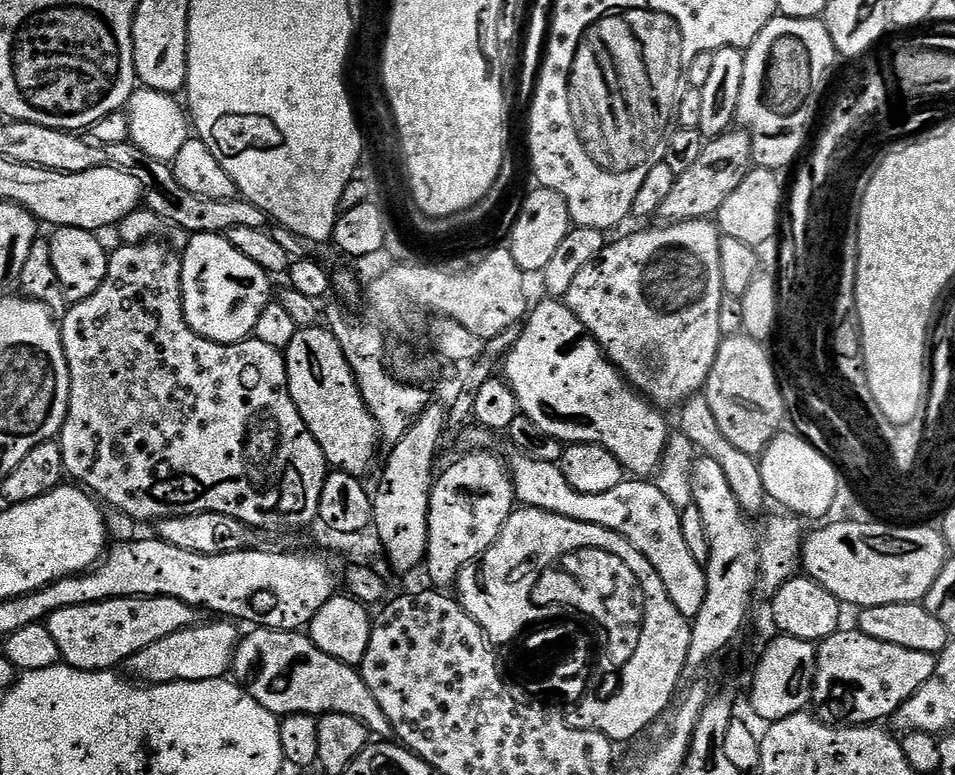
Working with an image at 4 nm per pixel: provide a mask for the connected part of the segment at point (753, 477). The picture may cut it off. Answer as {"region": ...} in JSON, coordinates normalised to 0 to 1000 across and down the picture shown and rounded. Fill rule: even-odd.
{"region":[[[730,508],[717,516],[711,532],[711,556],[718,565],[723,565],[725,578],[732,587],[742,588],[745,594],[752,596],[756,612],[760,612],[760,622],[764,627],[764,632],[769,632],[769,643],[773,645],[775,657],[780,663],[798,659],[800,648],[802,649],[805,641],[799,630],[798,612],[795,606],[796,595],[785,586],[777,586],[777,581],[773,581],[773,575],[766,574],[764,565],[760,565],[760,560],[756,560],[756,554],[748,539],[748,529],[743,529],[740,510]]]}

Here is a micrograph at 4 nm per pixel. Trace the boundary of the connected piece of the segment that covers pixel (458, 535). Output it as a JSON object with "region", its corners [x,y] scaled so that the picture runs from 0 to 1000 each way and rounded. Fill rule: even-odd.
{"region":[[[498,581],[483,594],[477,594],[465,610],[462,608],[455,615],[452,636],[448,644],[448,716],[446,734],[448,743],[453,748],[455,757],[461,761],[476,755],[482,737],[490,728],[502,724],[507,711],[521,694],[530,668],[538,659],[538,631],[534,604],[515,583]]]}

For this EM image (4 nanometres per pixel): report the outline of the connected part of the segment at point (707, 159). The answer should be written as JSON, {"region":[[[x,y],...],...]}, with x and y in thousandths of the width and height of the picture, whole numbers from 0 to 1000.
{"region":[[[763,168],[755,175],[747,175],[738,185],[737,192],[727,214],[723,215],[718,223],[709,227],[706,240],[702,245],[702,252],[697,254],[697,261],[693,261],[690,271],[692,280],[699,286],[710,284],[740,284],[749,280],[750,274],[773,245],[773,239],[777,236],[777,230],[788,215],[787,181],[783,172],[778,168]]]}

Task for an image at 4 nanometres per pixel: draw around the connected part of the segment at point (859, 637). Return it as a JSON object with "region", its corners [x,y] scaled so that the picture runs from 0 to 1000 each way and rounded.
{"region":[[[877,813],[858,827],[854,837],[854,874],[849,907],[853,923],[872,937],[913,937],[937,925],[945,910],[978,870],[981,848],[975,841],[949,839],[919,828],[898,813]]]}

